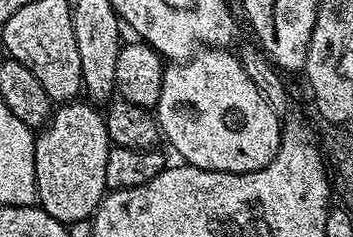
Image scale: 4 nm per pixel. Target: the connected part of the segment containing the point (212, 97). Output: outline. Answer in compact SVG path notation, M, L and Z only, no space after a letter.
M203 48L196 52L185 62L177 62L168 65L163 72L163 83L161 84L161 100L157 107L157 117L159 129L164 139L171 141L171 146L180 154L182 161L188 166L196 166L202 170L212 170L213 172L233 172L234 174L244 174L245 172L257 172L265 168L277 156L279 147L279 135L281 133L281 118L274 114L273 109L262 98L261 92L257 90L257 85L253 84L249 76L245 74L244 68L239 63L238 57L234 53L223 48Z

